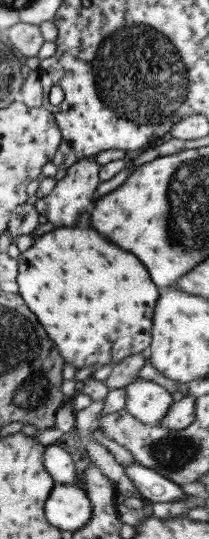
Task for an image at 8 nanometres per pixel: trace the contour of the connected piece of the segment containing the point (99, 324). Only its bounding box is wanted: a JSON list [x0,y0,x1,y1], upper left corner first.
[17,227,158,370]

